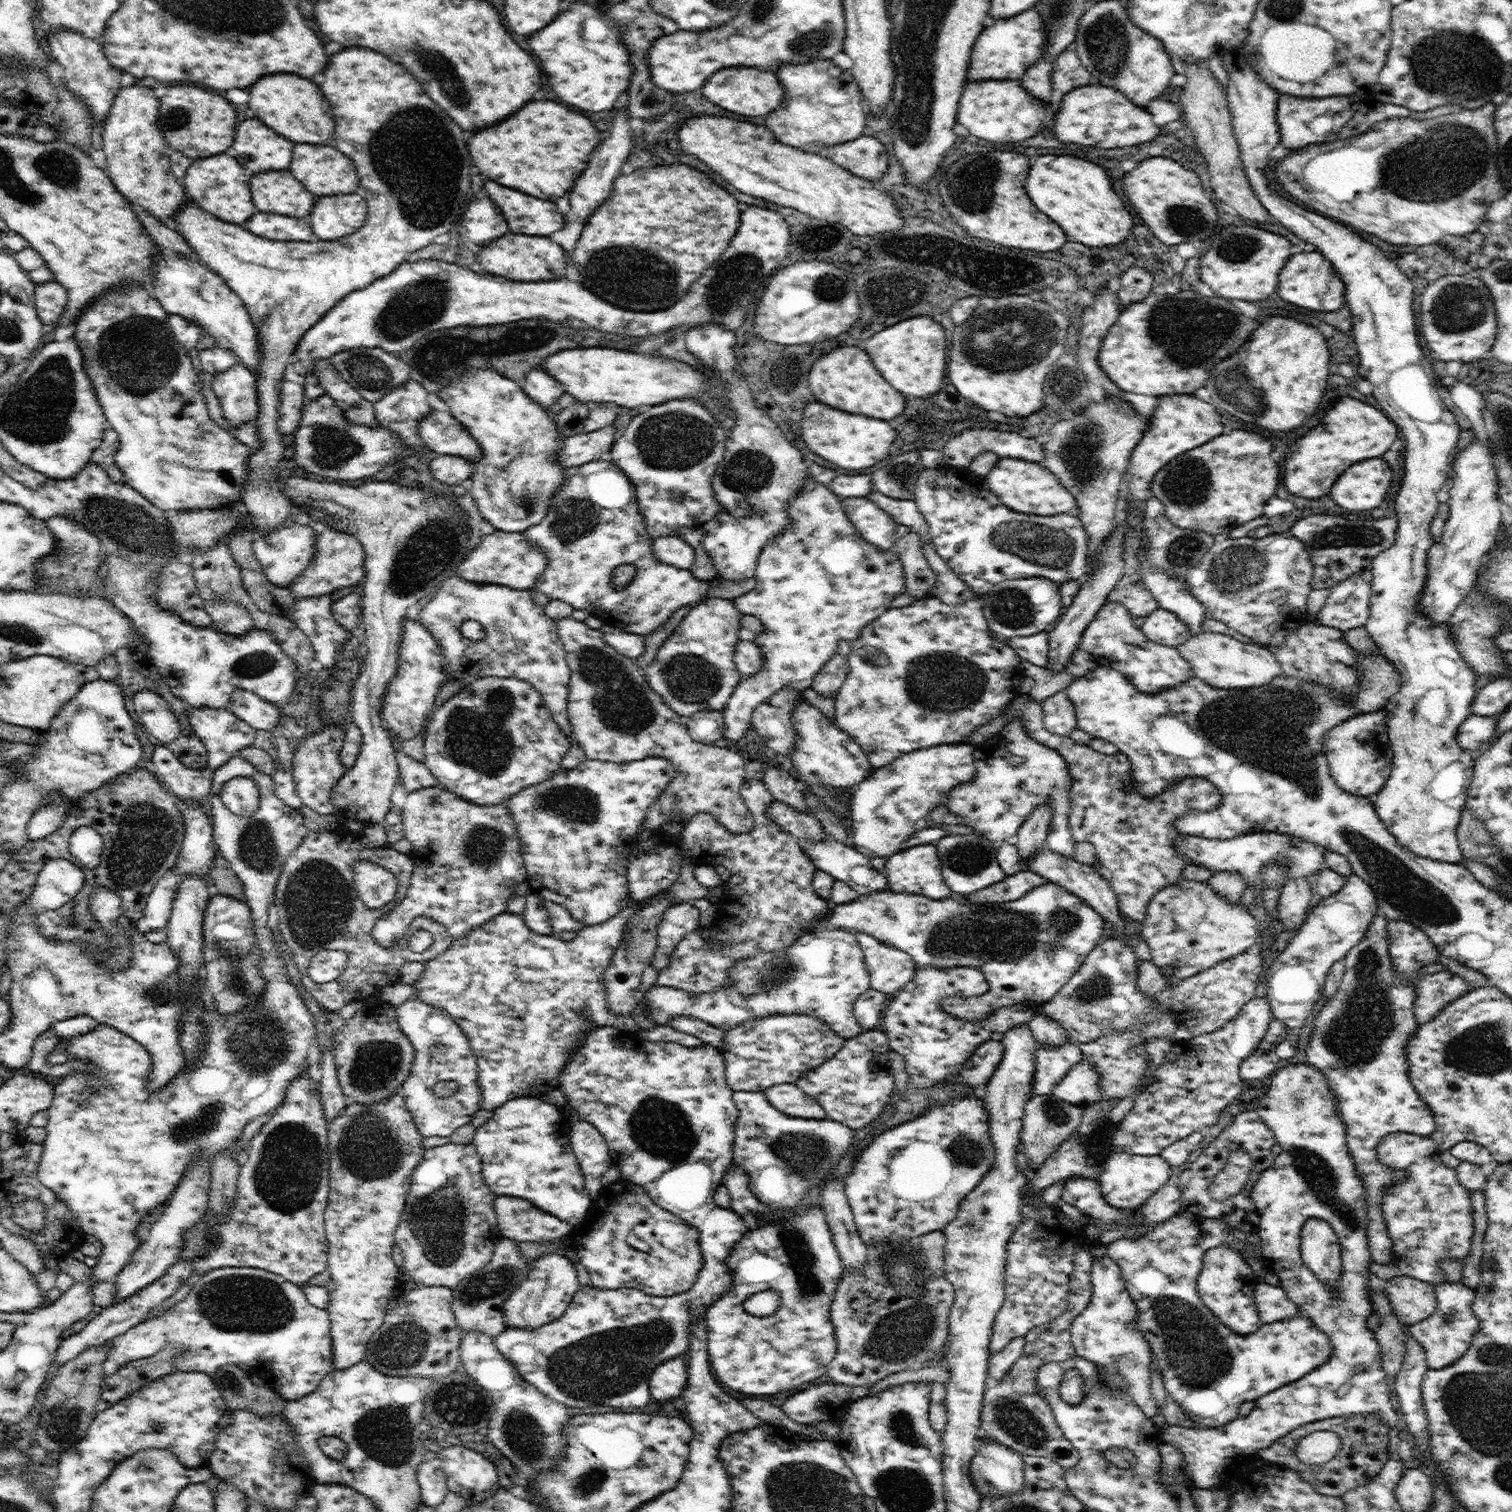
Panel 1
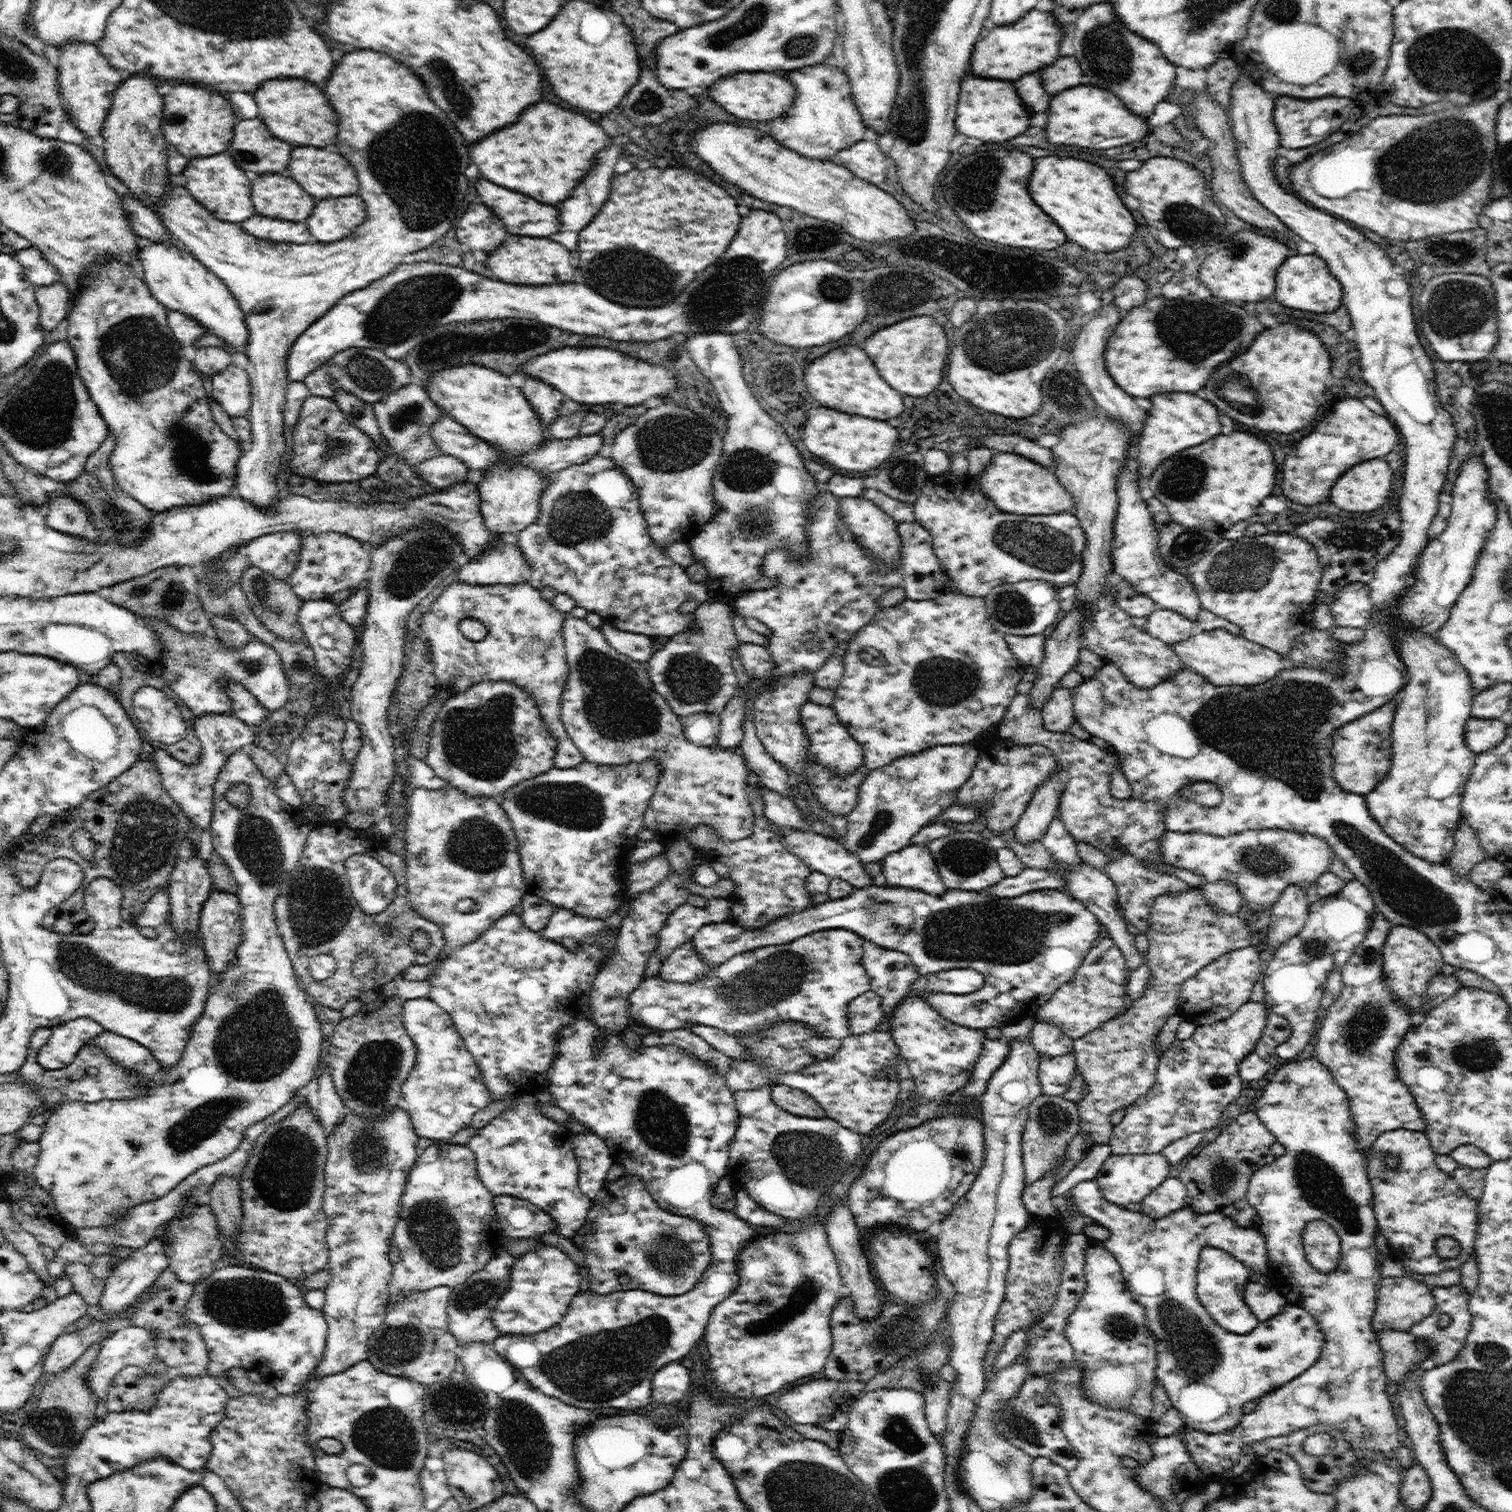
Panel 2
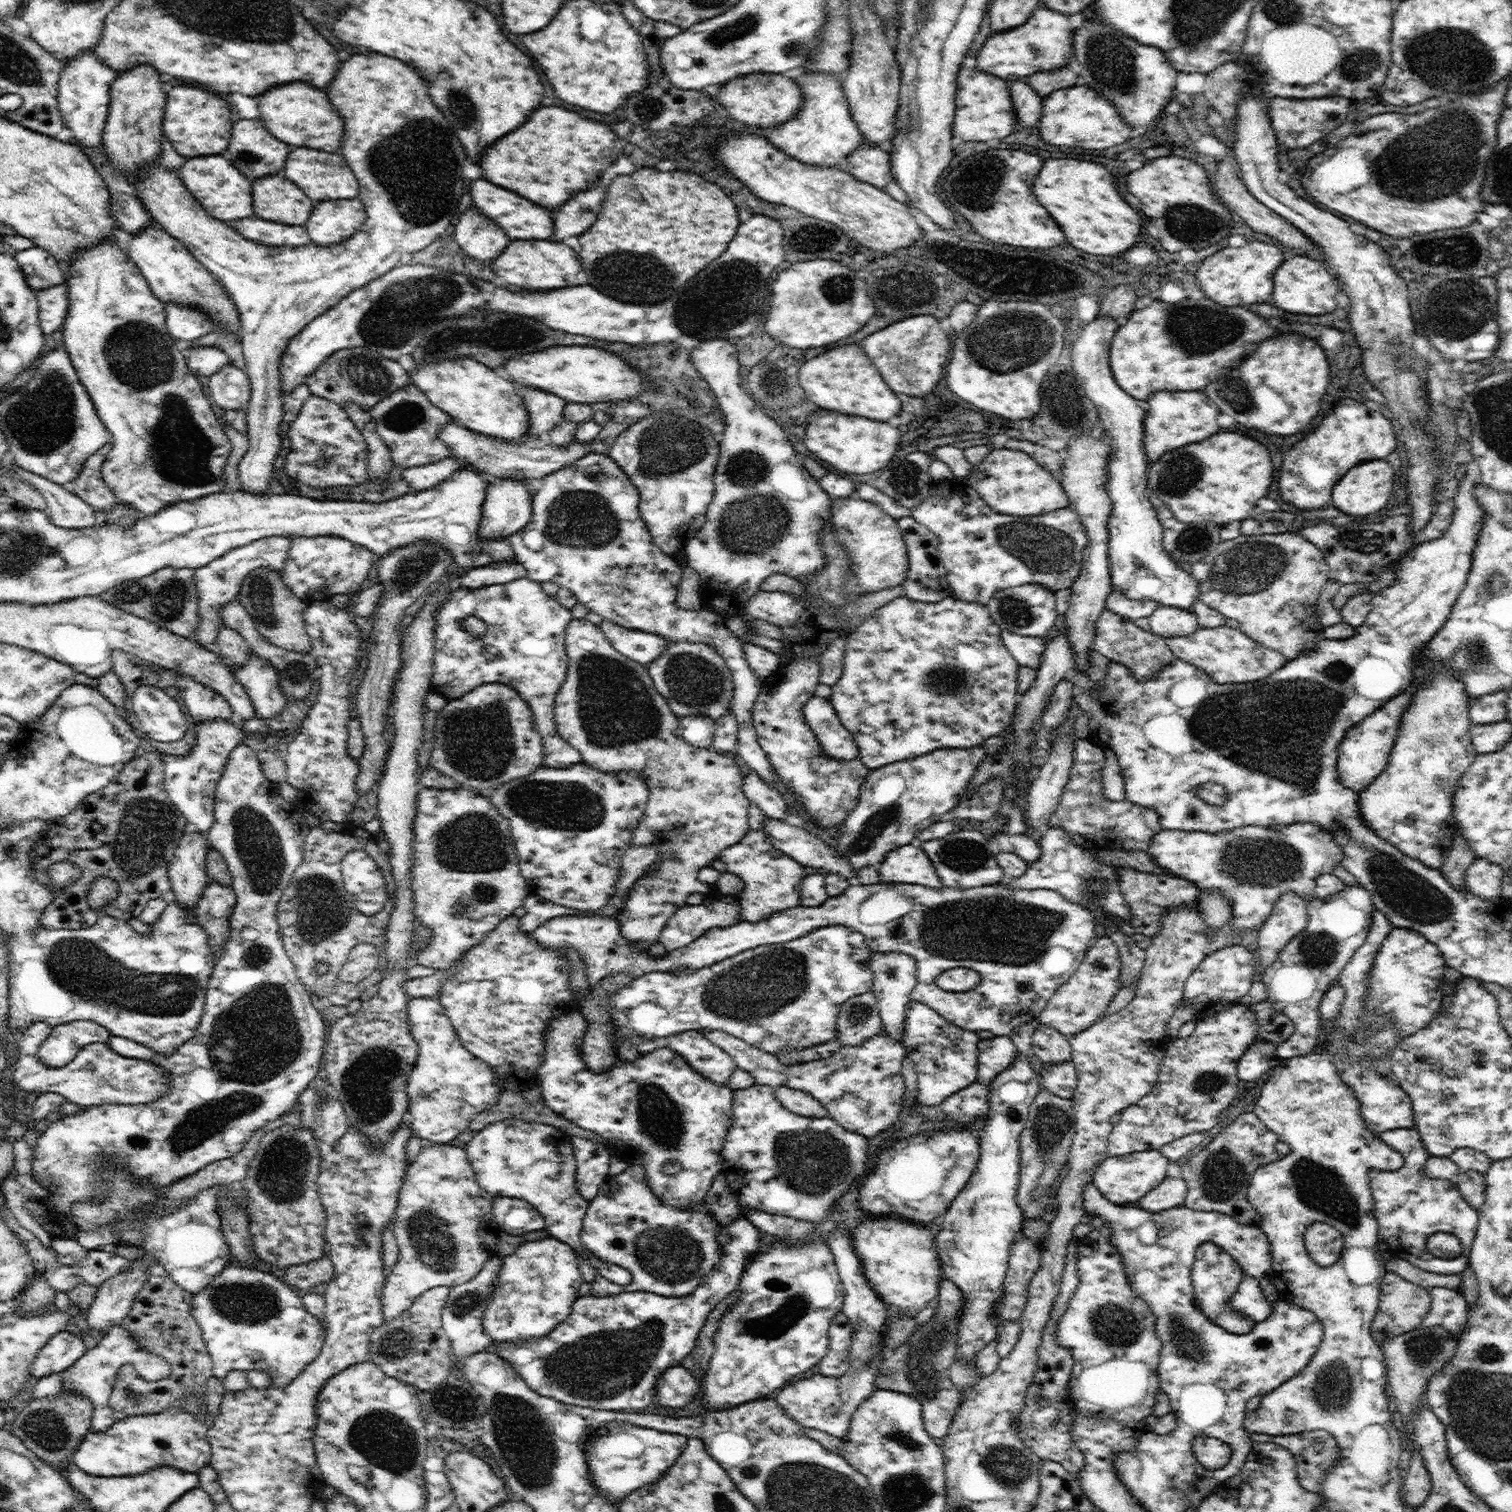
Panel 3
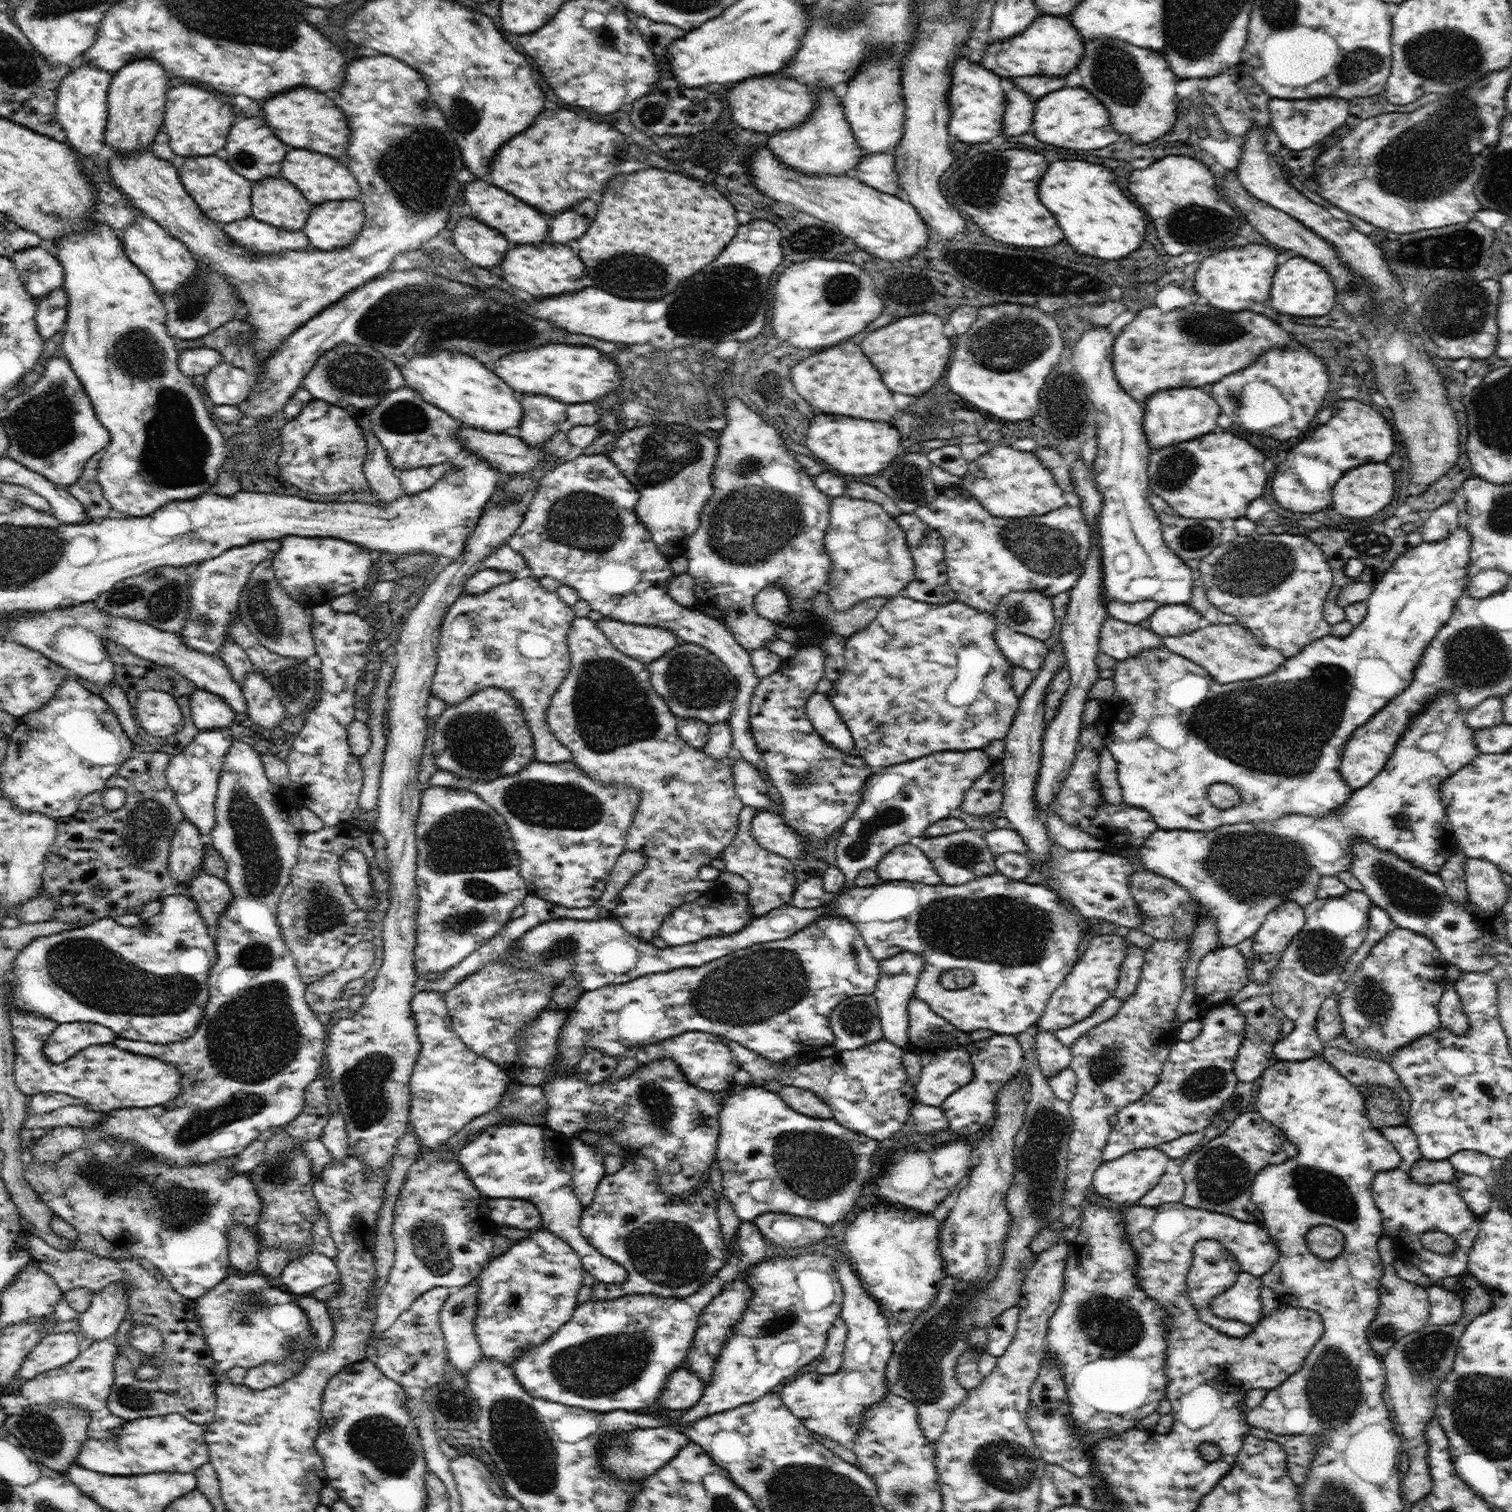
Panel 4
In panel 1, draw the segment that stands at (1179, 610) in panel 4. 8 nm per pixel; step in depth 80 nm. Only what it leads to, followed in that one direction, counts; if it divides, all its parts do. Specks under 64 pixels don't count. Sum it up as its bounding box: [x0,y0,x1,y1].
[1141,607,1191,647]

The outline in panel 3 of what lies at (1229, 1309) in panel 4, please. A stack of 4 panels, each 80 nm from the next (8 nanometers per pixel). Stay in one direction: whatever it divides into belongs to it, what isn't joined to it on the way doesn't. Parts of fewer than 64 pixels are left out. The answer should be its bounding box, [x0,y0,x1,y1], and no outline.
[1229,1274,1277,1323]

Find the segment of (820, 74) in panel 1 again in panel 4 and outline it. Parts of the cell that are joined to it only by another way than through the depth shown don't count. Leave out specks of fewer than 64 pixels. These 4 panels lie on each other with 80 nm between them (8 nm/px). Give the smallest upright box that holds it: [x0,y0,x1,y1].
[767,86,864,175]

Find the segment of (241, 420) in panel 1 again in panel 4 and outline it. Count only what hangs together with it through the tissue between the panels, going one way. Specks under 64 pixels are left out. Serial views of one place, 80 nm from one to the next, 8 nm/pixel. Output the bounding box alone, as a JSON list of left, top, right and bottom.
[200,362,252,406]

